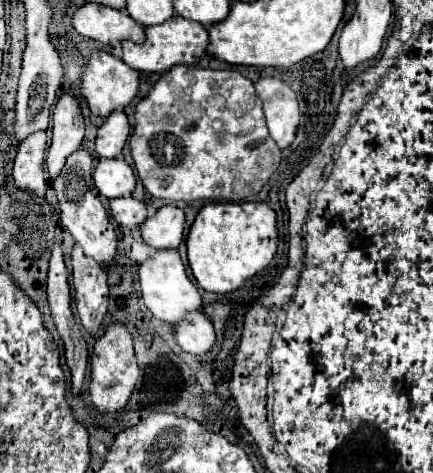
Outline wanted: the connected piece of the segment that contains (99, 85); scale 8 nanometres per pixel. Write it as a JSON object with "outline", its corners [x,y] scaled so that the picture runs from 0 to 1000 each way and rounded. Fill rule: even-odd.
{"outline":[[[217,108],[199,133],[185,192],[217,243],[249,247],[263,235],[286,235],[305,218],[305,209],[319,201],[319,184],[323,184],[319,150],[291,142],[286,129],[268,125],[263,116],[245,112],[245,108]]]}

